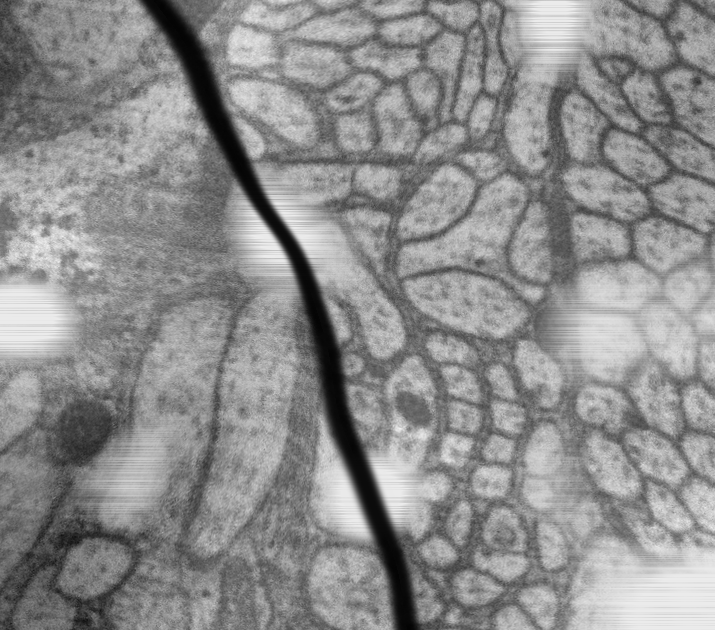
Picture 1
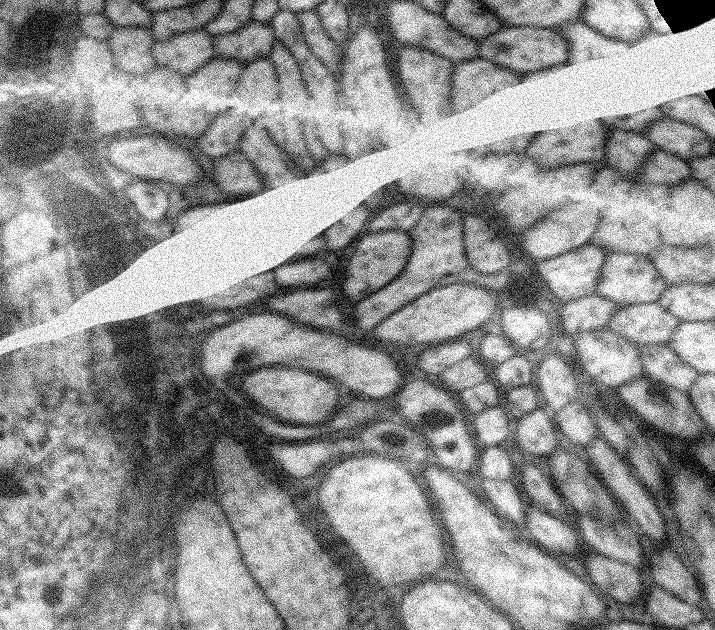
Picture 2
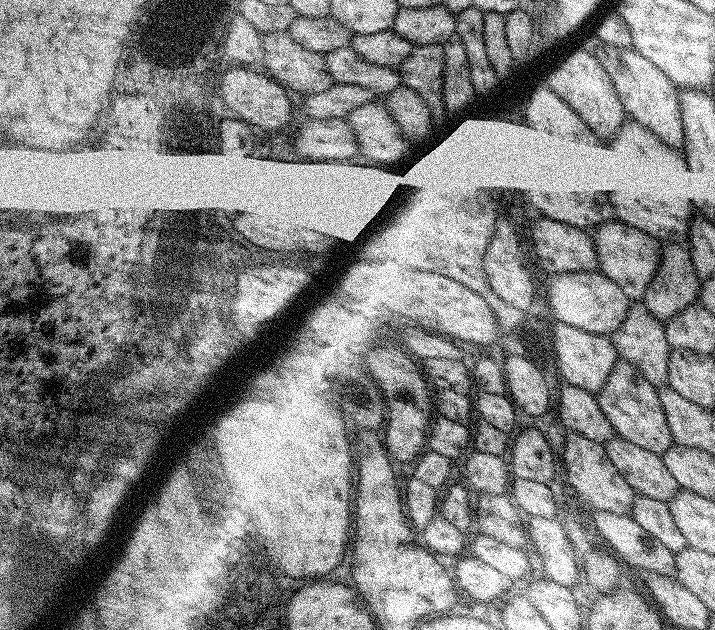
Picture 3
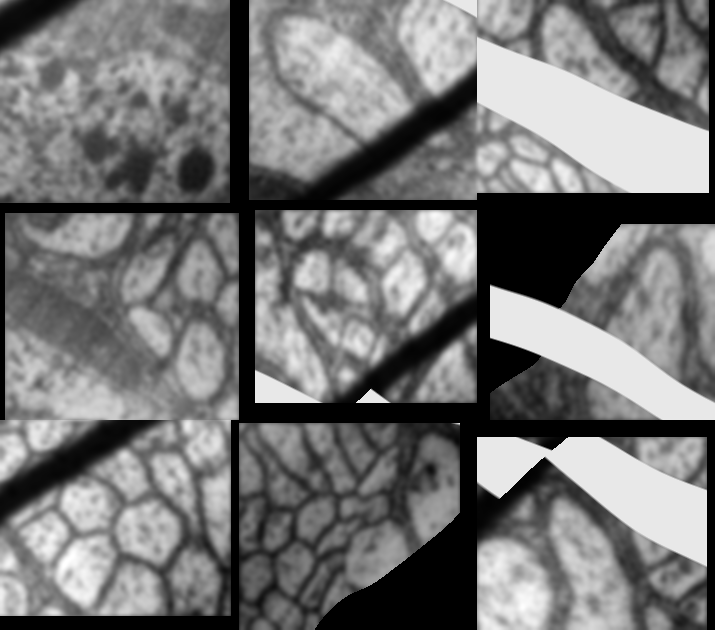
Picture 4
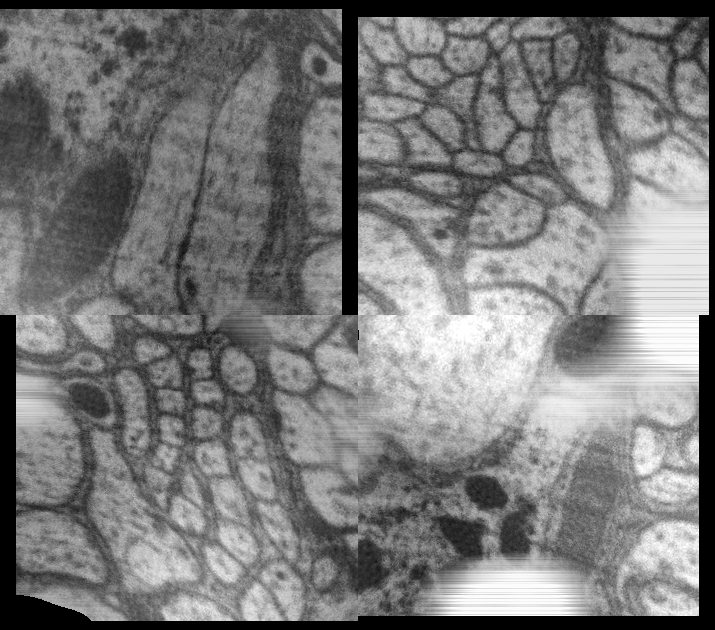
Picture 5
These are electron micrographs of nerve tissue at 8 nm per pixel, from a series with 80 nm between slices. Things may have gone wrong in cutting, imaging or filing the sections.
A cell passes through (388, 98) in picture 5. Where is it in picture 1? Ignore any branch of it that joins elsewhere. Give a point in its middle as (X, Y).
(353, 95)

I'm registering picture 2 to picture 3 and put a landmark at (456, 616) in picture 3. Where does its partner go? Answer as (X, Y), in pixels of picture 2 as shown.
(609, 623)

